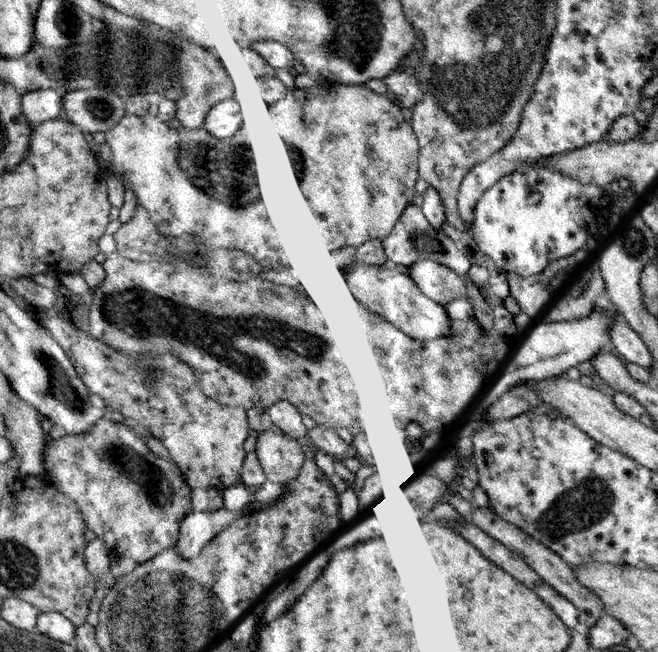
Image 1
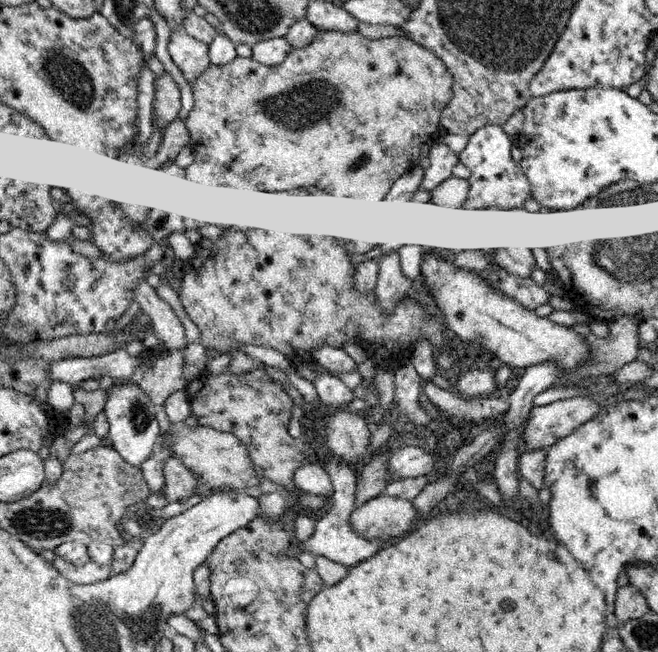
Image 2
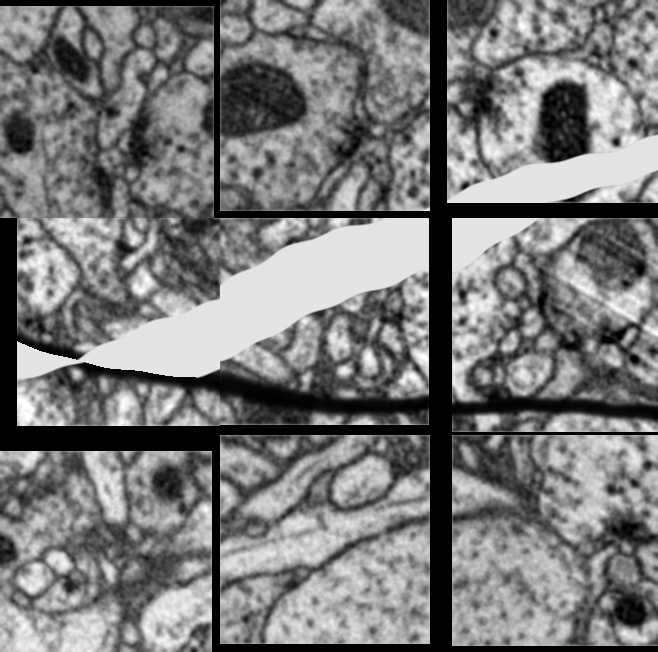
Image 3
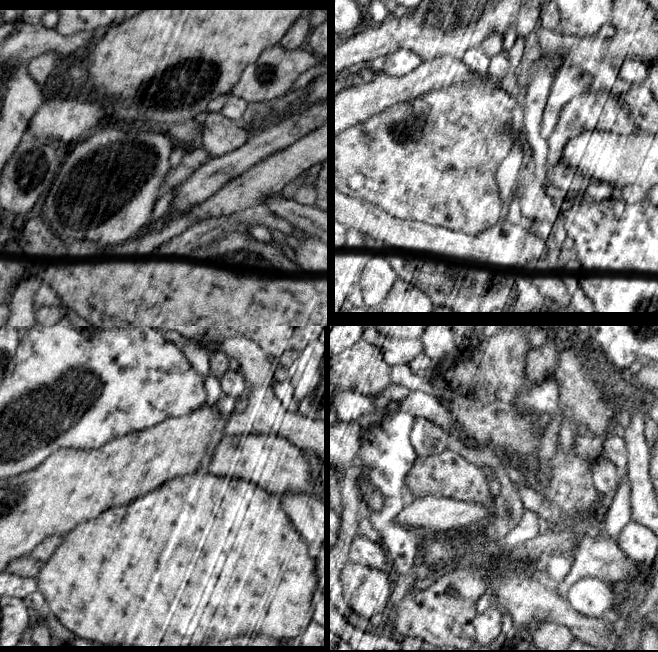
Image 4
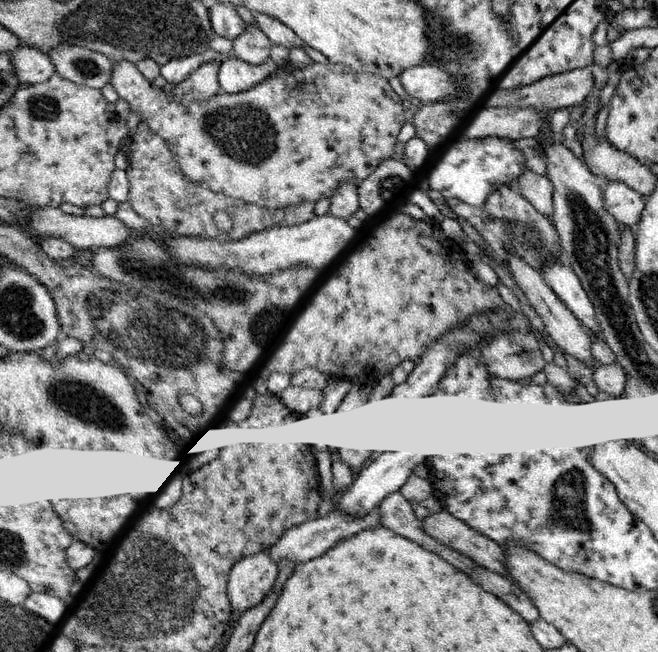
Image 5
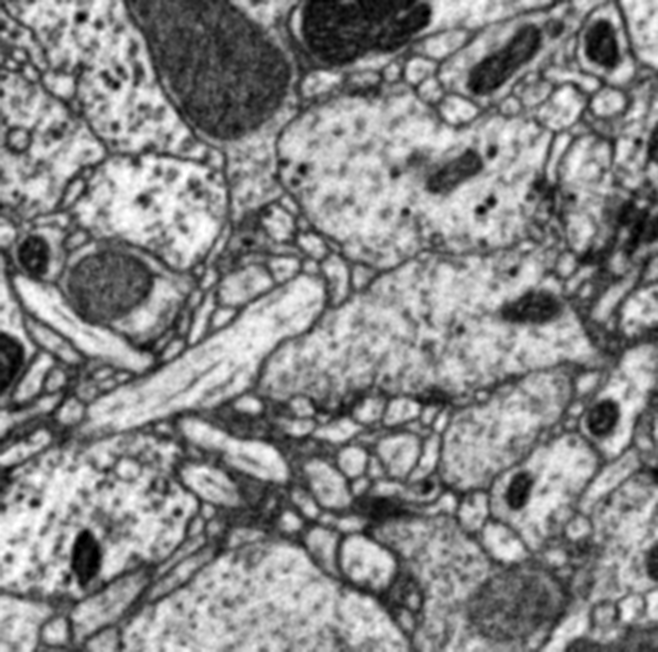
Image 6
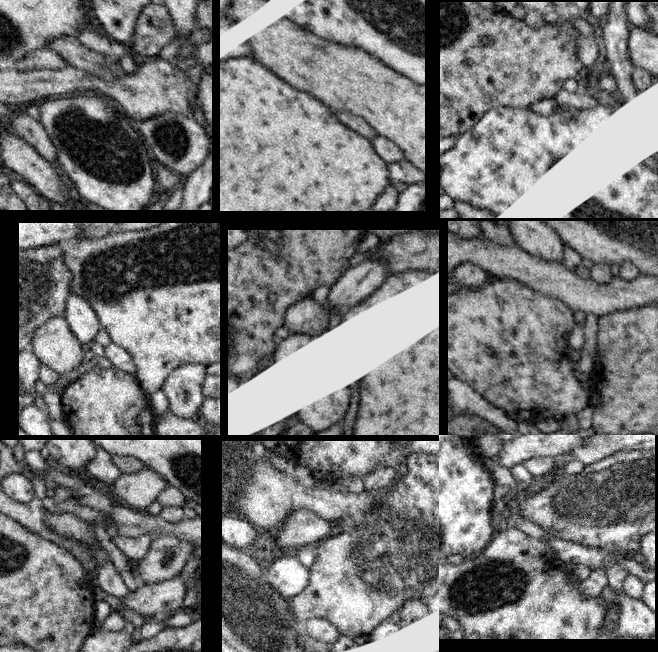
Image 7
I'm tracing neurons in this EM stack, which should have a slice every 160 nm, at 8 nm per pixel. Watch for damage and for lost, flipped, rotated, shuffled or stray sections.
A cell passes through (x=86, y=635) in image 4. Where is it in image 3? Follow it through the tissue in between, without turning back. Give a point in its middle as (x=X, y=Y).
(x=478, y=608)

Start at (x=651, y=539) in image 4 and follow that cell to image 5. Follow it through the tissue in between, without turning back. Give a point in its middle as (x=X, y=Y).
(x=7, y=584)

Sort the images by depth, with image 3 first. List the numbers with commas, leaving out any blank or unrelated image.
3, 2, 6, 1, 5, 7, 4

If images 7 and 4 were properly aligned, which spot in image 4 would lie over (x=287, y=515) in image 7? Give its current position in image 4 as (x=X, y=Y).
(x=581, y=521)

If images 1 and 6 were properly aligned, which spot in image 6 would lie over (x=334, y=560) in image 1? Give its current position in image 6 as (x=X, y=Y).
(x=312, y=566)

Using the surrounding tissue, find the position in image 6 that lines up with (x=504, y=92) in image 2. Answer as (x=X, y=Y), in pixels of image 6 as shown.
(x=229, y=155)

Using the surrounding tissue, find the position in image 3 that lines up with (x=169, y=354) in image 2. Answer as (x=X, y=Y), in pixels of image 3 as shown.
(x=134, y=320)

